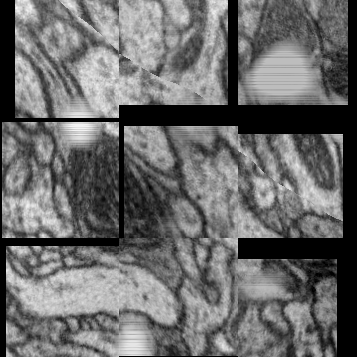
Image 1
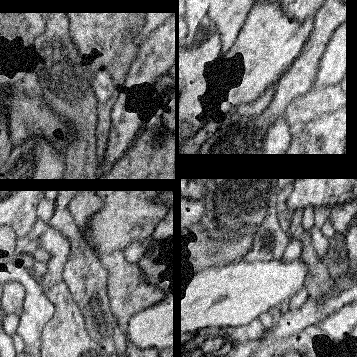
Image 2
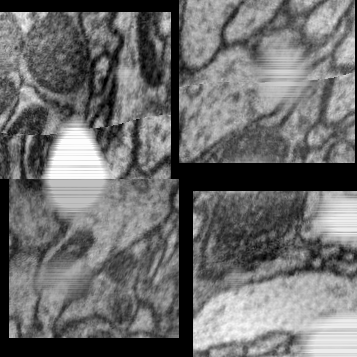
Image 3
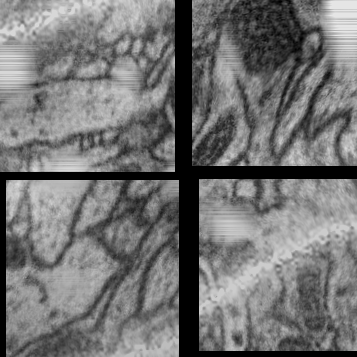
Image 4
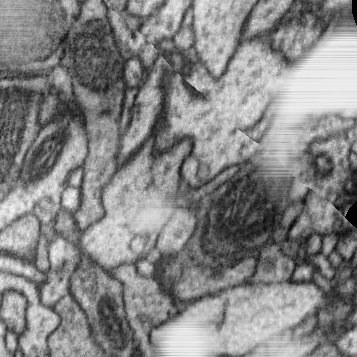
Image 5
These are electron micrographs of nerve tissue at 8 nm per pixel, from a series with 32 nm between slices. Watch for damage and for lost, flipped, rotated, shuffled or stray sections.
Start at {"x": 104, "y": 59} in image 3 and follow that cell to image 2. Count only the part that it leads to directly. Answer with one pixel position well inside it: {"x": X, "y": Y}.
{"x": 104, "y": 86}

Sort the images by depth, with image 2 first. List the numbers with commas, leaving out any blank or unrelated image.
2, 5, 4, 1, 3

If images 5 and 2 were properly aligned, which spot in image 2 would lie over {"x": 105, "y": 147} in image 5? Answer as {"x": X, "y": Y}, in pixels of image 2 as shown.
{"x": 83, "y": 161}

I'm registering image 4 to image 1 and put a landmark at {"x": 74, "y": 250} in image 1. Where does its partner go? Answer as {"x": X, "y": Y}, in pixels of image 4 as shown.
{"x": 99, "y": 56}

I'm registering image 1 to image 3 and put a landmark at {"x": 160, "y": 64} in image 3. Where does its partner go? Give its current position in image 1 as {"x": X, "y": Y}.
{"x": 181, "y": 48}

